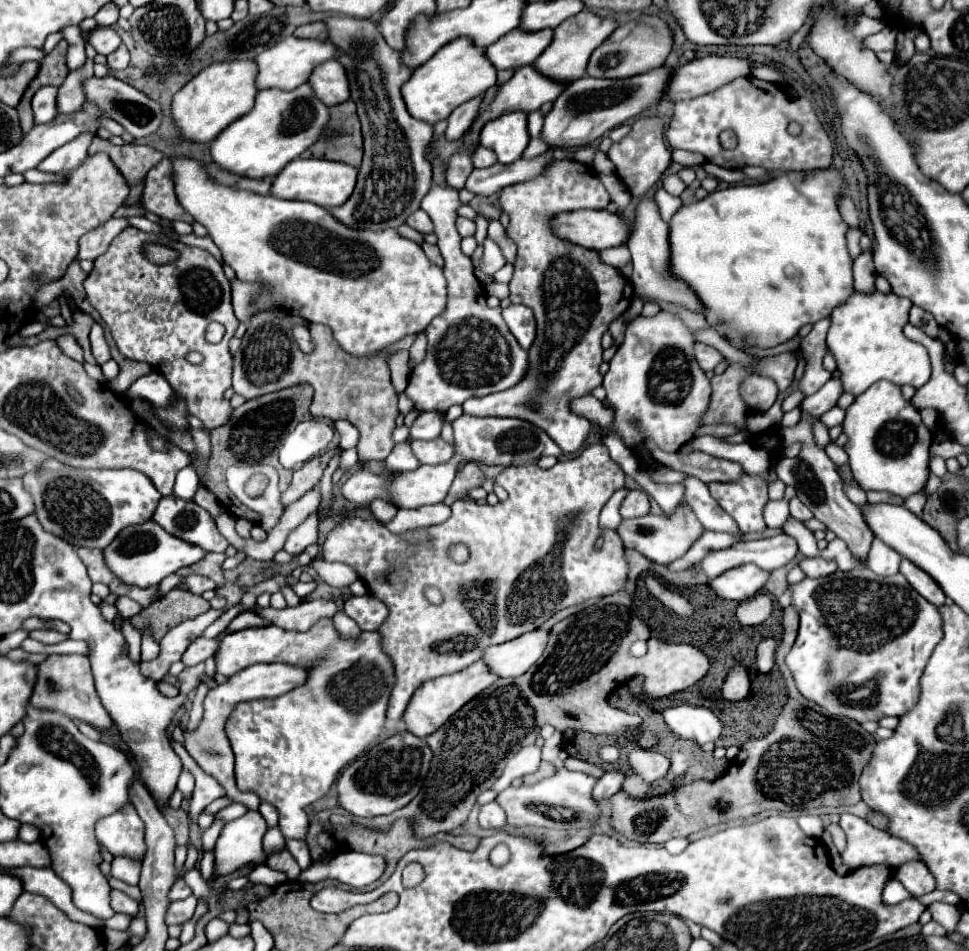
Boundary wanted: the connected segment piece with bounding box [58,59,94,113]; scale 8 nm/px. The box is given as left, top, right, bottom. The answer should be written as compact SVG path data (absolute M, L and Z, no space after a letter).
M88 59L80 69L70 71L66 81L58 89L58 111L60 113L74 113L74 109L82 109L82 103L86 101L84 97L84 81L90 79L94 63Z

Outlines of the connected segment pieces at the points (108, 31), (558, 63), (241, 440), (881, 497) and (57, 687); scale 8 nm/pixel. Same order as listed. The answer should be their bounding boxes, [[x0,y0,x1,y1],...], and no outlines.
[[88,27,120,55],[534,9,618,81],[200,383,312,523],[866,491,904,505],[30,655,114,729]]

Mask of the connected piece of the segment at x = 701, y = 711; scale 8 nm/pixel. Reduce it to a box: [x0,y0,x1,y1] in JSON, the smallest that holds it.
[662,705,724,745]

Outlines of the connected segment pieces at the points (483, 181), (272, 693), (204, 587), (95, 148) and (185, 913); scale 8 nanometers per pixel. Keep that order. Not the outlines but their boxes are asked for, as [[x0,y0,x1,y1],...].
[[464,151,552,197],[184,663,308,810],[184,575,216,595],[88,137,164,187],[166,897,196,925]]

